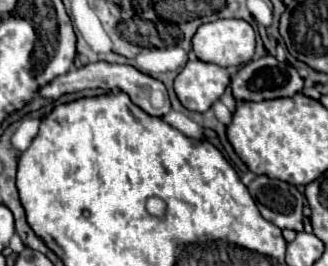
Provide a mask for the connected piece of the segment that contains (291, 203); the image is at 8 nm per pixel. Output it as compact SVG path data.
M256 176L250 184L248 184L250 196L254 198L260 214L276 224L278 228L290 228L296 232L302 232L302 208L304 208L304 194L288 184L288 182L280 182L280 180L272 180L268 176Z

